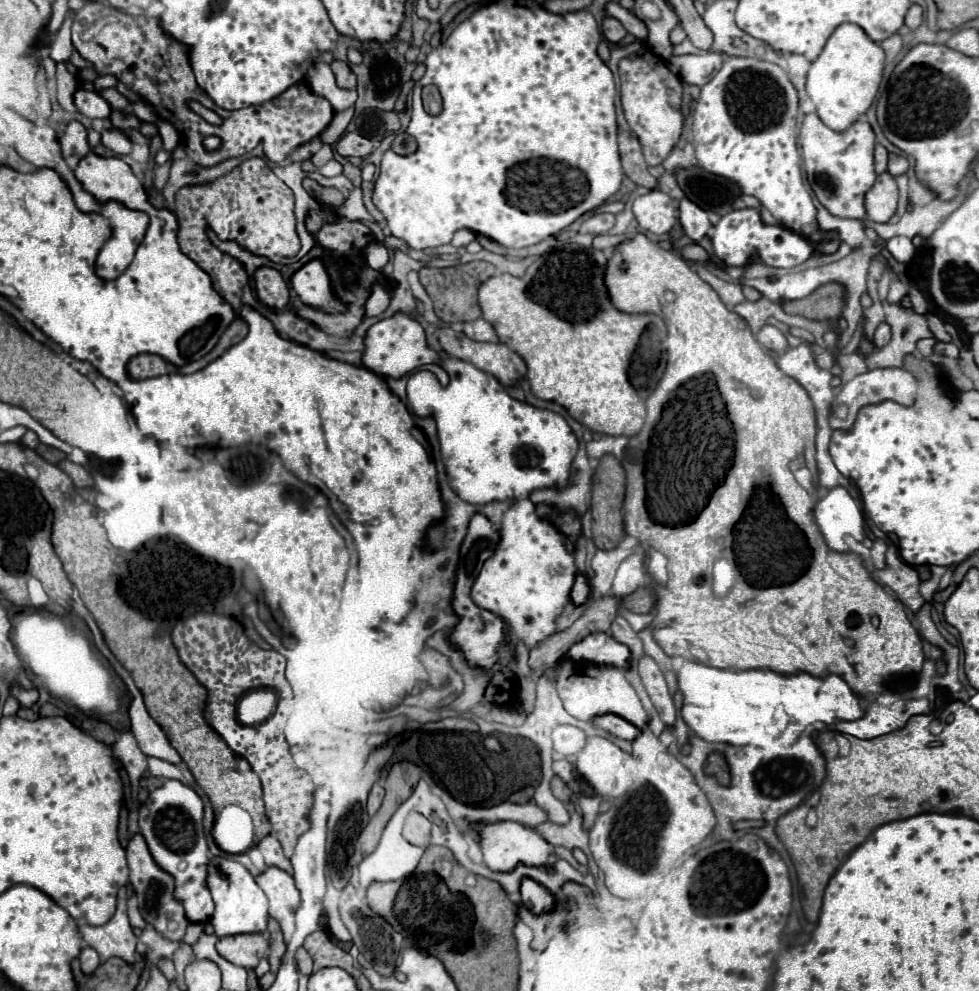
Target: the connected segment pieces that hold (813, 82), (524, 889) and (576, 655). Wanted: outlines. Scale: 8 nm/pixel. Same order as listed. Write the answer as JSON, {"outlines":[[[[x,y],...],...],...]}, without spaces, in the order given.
{"outlines":[[[[842,23],[828,39],[824,45],[820,57],[810,65],[808,71],[808,81],[806,81],[806,93],[814,101],[818,109],[818,117],[834,131],[846,131],[854,121],[858,121],[868,107],[872,105],[878,85],[882,81],[882,71],[884,71],[884,51],[878,43],[874,43],[858,25],[852,23]]],[[[528,877],[522,879],[520,897],[522,897],[522,905],[534,915],[548,913],[552,911],[552,907],[556,907],[556,897],[542,883],[536,883],[534,879]]],[[[590,633],[580,643],[572,645],[566,653],[566,659],[572,663],[596,663],[596,665],[610,665],[618,669],[630,667],[630,649],[624,643],[618,643],[608,633]]]]}

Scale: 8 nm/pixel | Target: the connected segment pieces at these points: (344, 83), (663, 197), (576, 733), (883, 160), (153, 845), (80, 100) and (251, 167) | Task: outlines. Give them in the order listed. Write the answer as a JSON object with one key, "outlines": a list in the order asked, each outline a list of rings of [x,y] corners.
{"outlines":[[[[334,61],[334,63],[332,63],[332,71],[336,73],[336,83],[338,83],[338,87],[342,87],[342,89],[354,89],[354,87],[356,87],[356,75],[352,73],[352,69],[350,69],[348,63]]],[[[652,189],[646,195],[640,195],[634,201],[632,211],[640,227],[654,235],[664,235],[676,225],[676,207],[672,199],[658,189]]],[[[560,725],[552,731],[552,741],[554,741],[554,749],[560,755],[574,755],[578,753],[584,743],[586,743],[586,735],[582,729],[574,727],[574,725]]],[[[876,145],[876,153],[874,153],[874,161],[876,161],[876,173],[884,173],[886,165],[888,165],[888,151],[882,145]]],[[[166,781],[150,793],[148,801],[140,807],[140,833],[144,835],[154,861],[176,879],[176,899],[184,903],[186,917],[194,923],[208,923],[214,911],[210,891],[206,887],[208,845],[202,829],[204,805],[198,793],[180,781]]],[[[78,87],[76,93],[74,93],[74,105],[78,107],[80,113],[84,113],[90,119],[96,119],[96,117],[104,119],[112,111],[106,99],[102,99],[96,91],[88,91],[88,89],[82,89],[82,87]]],[[[250,157],[242,161],[234,171],[216,179],[214,183],[202,187],[184,187],[176,193],[176,217],[180,225],[180,249],[194,263],[198,263],[212,279],[214,289],[234,307],[240,309],[242,287],[248,283],[248,273],[244,267],[226,253],[220,253],[206,235],[206,225],[214,229],[218,239],[236,241],[248,251],[280,261],[282,257],[292,257],[300,249],[294,219],[294,195],[292,191],[272,173],[260,157]]]]}

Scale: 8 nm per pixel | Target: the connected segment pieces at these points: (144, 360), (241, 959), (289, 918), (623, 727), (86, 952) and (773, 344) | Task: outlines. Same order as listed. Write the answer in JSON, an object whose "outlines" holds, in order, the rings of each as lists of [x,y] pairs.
{"outlines":[[[[138,355],[130,361],[128,373],[132,379],[148,379],[168,373],[168,363],[158,355]]],[[[228,935],[218,939],[218,953],[234,965],[254,969],[260,957],[268,955],[270,939],[266,935]]],[[[268,867],[256,877],[256,883],[266,893],[270,903],[270,917],[280,923],[288,943],[294,933],[294,911],[300,903],[294,877],[288,877],[288,871],[280,867]]],[[[612,713],[596,715],[596,719],[592,719],[592,723],[596,727],[606,729],[608,733],[612,733],[612,735],[616,735],[620,739],[628,739],[628,741],[634,741],[642,733],[636,725],[628,723],[626,719],[620,719],[620,715],[612,715]]],[[[86,945],[86,947],[80,951],[80,963],[82,963],[82,971],[84,971],[86,975],[94,973],[96,967],[100,965],[100,959],[98,959],[96,949],[92,949],[92,947]]],[[[764,325],[764,327],[760,329],[758,341],[760,341],[766,349],[770,349],[772,353],[776,353],[776,355],[780,355],[780,353],[784,353],[784,351],[788,349],[786,337],[782,335],[782,331],[778,331],[778,329],[772,327],[772,325]]]]}

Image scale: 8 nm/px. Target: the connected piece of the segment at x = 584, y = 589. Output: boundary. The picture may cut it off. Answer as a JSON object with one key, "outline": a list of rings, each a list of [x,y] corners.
{"outline":[[[578,573],[578,575],[576,575],[576,581],[574,581],[574,587],[572,587],[572,591],[570,591],[572,603],[574,603],[576,607],[580,607],[580,605],[584,605],[584,603],[590,599],[590,595],[592,595],[592,587],[590,587],[586,575],[584,575],[584,573]]]}

